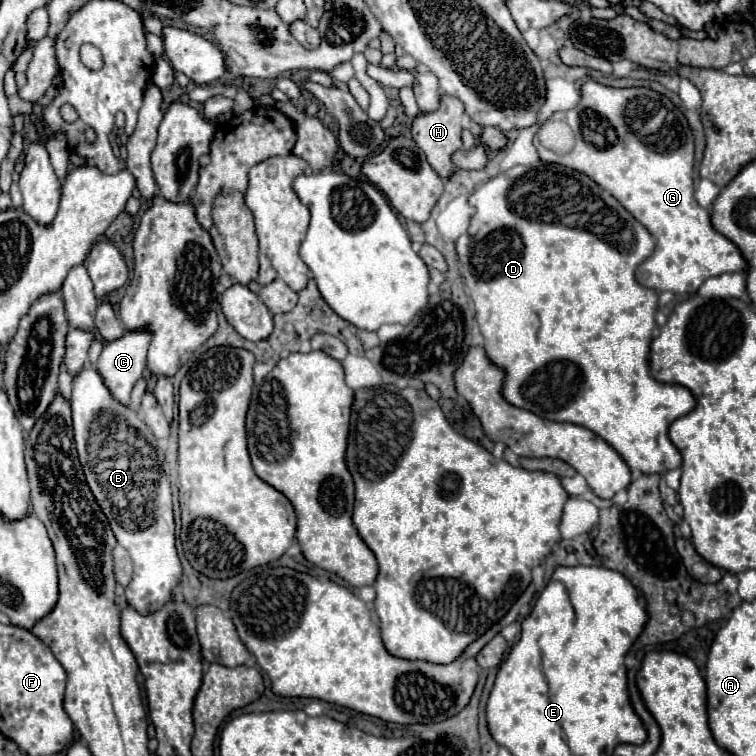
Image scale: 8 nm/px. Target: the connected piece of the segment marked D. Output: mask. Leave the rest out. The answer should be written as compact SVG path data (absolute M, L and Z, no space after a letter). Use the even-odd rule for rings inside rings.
M536 162L530 166L514 166L506 172L500 172L498 176L490 178L486 184L476 188L470 194L468 204L474 208L474 216L470 220L466 236L462 234L458 238L456 250L458 250L460 266L464 270L466 288L470 292L470 298L476 308L476 322L478 322L480 332L484 336L484 350L486 350L490 362L504 370L502 396L512 406L518 406L522 410L530 410L544 420L572 422L572 424L578 424L578 426L592 430L602 440L606 440L624 458L624 462L632 470L640 470L642 474L660 474L666 470L680 468L682 456L668 438L668 426L676 418L688 414L694 408L696 400L692 398L692 392L688 388L682 388L678 384L660 384L654 378L650 378L650 372L648 372L648 354L650 354L652 330L656 326L654 314L658 308L658 292L640 286L634 278L634 270L640 262L644 262L654 252L652 234L610 192L600 188L586 174L564 168L560 164Z

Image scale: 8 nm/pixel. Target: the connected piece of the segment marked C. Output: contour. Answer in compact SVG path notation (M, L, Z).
M148 328L126 330L120 338L106 342L98 358L98 372L106 380L106 386L122 404L130 404L130 390L144 376L146 352L152 340Z

